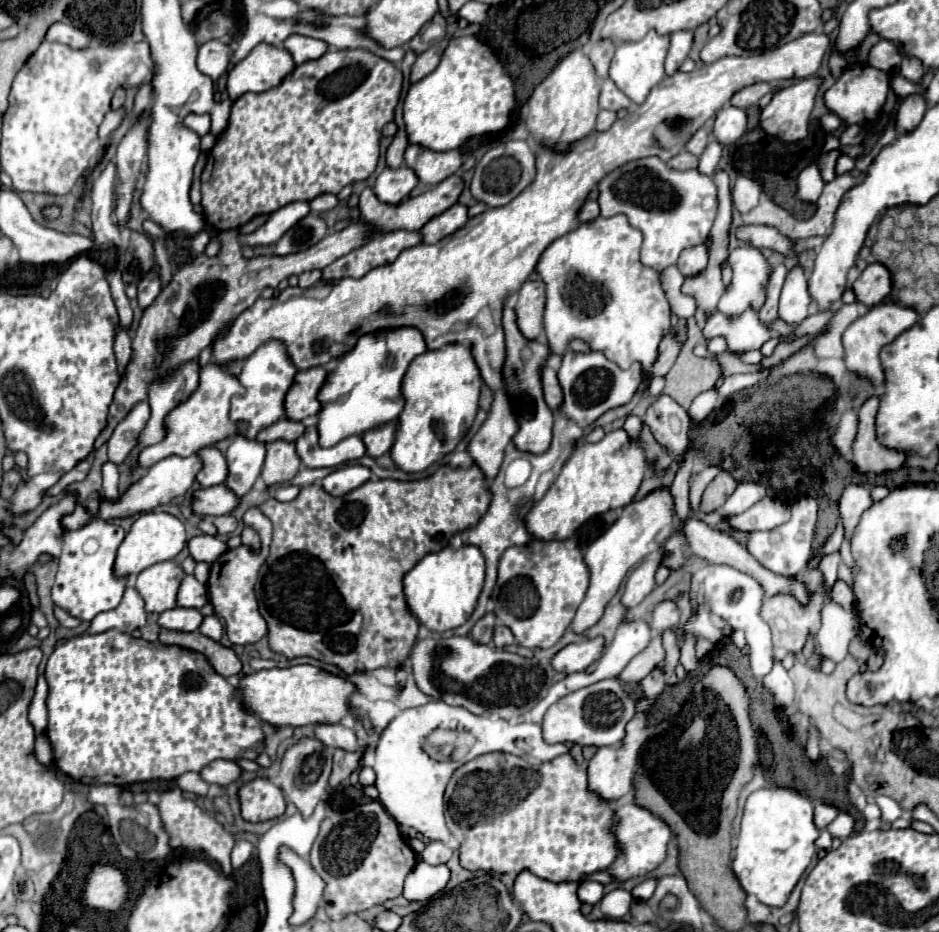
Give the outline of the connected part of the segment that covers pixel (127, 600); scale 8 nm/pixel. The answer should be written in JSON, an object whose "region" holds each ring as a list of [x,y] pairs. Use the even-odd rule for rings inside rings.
{"region":[[[128,586],[122,602],[114,610],[98,614],[92,620],[88,632],[98,634],[98,632],[106,632],[106,630],[118,630],[124,634],[132,634],[136,628],[142,628],[144,624],[146,624],[144,600],[140,598],[140,594],[136,592],[134,586]]]}

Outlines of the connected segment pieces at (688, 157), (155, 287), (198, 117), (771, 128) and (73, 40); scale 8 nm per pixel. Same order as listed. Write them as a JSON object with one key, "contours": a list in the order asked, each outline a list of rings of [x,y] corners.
{"contours":[[[[680,152],[680,154],[674,156],[672,160],[668,160],[668,166],[676,168],[676,170],[696,168],[696,166],[698,166],[698,156],[694,156],[694,154],[690,154],[690,152]]],[[[152,270],[152,274],[148,274],[148,278],[142,278],[138,284],[138,306],[144,310],[148,308],[160,294],[162,284],[160,284],[160,276],[158,270]]],[[[188,114],[184,118],[184,126],[196,132],[198,136],[204,136],[210,132],[210,116],[208,114]]],[[[810,76],[780,90],[762,110],[760,126],[764,126],[768,134],[776,134],[778,138],[784,138],[788,142],[806,138],[810,112],[822,84],[822,76]]],[[[56,22],[50,26],[48,34],[46,34],[48,42],[62,42],[70,48],[88,48],[90,46],[90,38],[88,34],[84,34],[80,28],[76,28],[74,24],[64,24],[64,22]]]]}

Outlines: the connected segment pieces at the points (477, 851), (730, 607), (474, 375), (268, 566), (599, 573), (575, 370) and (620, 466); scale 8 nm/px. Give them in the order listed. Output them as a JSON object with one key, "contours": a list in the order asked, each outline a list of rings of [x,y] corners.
{"contours":[[[[504,752],[478,756],[462,764],[452,774],[444,794],[444,804],[446,824],[460,842],[460,864],[466,870],[518,874],[528,868],[534,874],[540,874],[540,878],[548,878],[552,882],[580,882],[582,876],[590,876],[612,866],[616,854],[620,854],[616,840],[608,830],[612,824],[614,804],[604,806],[604,802],[596,802],[596,798],[588,794],[584,768],[580,768],[570,754],[562,754],[542,764],[532,764],[520,756]]],[[[714,566],[712,572],[704,578],[702,582],[702,594],[704,602],[710,606],[714,614],[724,618],[730,626],[736,630],[742,630],[746,634],[746,642],[750,648],[750,666],[752,674],[762,680],[774,666],[774,644],[772,644],[772,634],[768,630],[768,624],[760,618],[760,602],[764,600],[764,590],[762,586],[748,574],[732,568],[732,566]]],[[[446,344],[438,350],[426,350],[412,364],[402,384],[406,406],[398,418],[392,460],[404,472],[422,472],[442,460],[464,438],[470,428],[482,388],[482,376],[468,344]]],[[[440,466],[432,476],[426,476],[422,480],[412,480],[412,482],[400,482],[400,480],[368,480],[366,484],[362,484],[360,488],[348,492],[346,496],[334,498],[330,496],[322,486],[304,486],[300,490],[300,494],[292,500],[292,502],[280,502],[280,500],[266,500],[260,504],[260,510],[272,520],[274,524],[274,538],[270,544],[270,556],[266,560],[266,564],[260,570],[260,580],[256,584],[256,598],[258,598],[258,606],[260,606],[260,614],[268,624],[268,640],[270,640],[270,648],[278,654],[284,654],[286,658],[298,658],[298,656],[310,656],[316,660],[322,660],[326,664],[334,664],[338,666],[342,672],[346,674],[354,674],[354,672],[370,672],[376,668],[400,668],[404,666],[410,648],[416,642],[416,634],[418,634],[418,620],[412,616],[412,612],[408,610],[406,598],[404,598],[404,586],[402,586],[402,578],[408,570],[412,570],[412,566],[422,560],[428,552],[438,552],[446,546],[446,542],[456,534],[466,530],[468,526],[474,526],[484,512],[488,510],[488,502],[490,502],[490,492],[484,486],[484,474],[480,472],[478,466],[472,466],[468,470],[454,470],[454,468],[446,468]]],[[[654,490],[648,498],[640,502],[632,502],[624,508],[622,516],[598,538],[594,540],[584,554],[584,562],[590,570],[590,586],[582,600],[582,604],[576,610],[576,616],[570,624],[570,630],[574,634],[584,634],[590,626],[594,626],[602,614],[606,604],[614,598],[618,592],[624,576],[628,570],[632,570],[638,562],[642,562],[648,554],[652,554],[662,540],[666,540],[674,530],[674,500],[668,490]]],[[[590,350],[584,354],[568,352],[562,360],[558,378],[560,378],[560,386],[564,390],[562,412],[568,418],[572,418],[580,428],[586,428],[594,420],[598,420],[604,412],[628,404],[634,398],[638,386],[642,384],[644,374],[642,374],[640,362],[636,362],[628,370],[624,370],[624,368],[618,368],[614,362],[610,362],[604,354]]],[[[624,430],[608,432],[600,442],[584,442],[574,450],[562,466],[556,482],[548,488],[542,500],[530,506],[522,522],[528,534],[538,540],[566,540],[592,516],[630,504],[640,488],[644,472],[646,456],[640,442],[630,440]]]]}

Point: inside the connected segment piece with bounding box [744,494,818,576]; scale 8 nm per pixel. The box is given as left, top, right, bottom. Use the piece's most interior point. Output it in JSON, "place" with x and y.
{"place":[784,550]}

